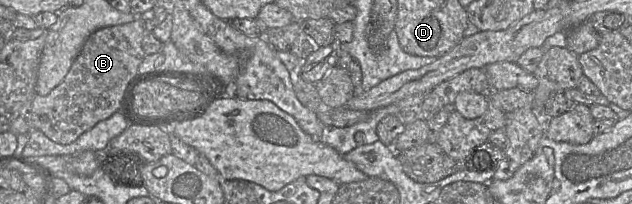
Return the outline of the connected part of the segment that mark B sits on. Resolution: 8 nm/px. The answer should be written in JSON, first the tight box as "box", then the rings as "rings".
{"box":[31,19,145,145],"rings":[[[141,19],[93,32],[62,82],[46,96],[34,96],[31,105],[33,129],[41,131],[53,142],[67,145],[119,111],[125,86],[138,74],[138,67],[145,57],[141,47],[144,34]]]}

